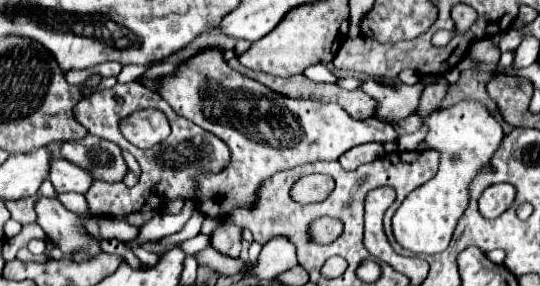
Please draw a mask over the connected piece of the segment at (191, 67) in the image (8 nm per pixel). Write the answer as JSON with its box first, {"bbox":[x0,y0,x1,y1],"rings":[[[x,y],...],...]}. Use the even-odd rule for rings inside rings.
{"bbox":[160,49,400,257],"rings":[[[216,49],[192,57],[174,73],[162,79],[160,95],[178,115],[218,135],[230,147],[230,167],[222,173],[204,171],[196,175],[198,191],[194,195],[196,209],[206,219],[220,223],[216,227],[216,249],[228,257],[238,257],[242,247],[242,227],[232,221],[232,211],[252,207],[260,185],[274,173],[312,161],[336,161],[356,145],[396,143],[400,137],[390,123],[380,119],[352,119],[336,103],[282,97],[262,83],[238,75]]]}

